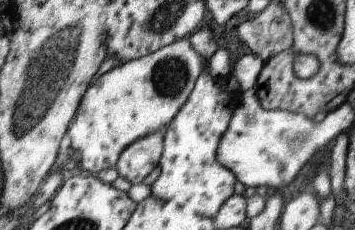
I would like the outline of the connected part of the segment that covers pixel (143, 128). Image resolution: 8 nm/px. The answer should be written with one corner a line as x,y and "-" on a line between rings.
182,38
156,53
119,64
96,79
68,129
71,148
80,151
81,172
96,177
102,169
116,168
130,145
168,128
194,91
203,69
204,57

